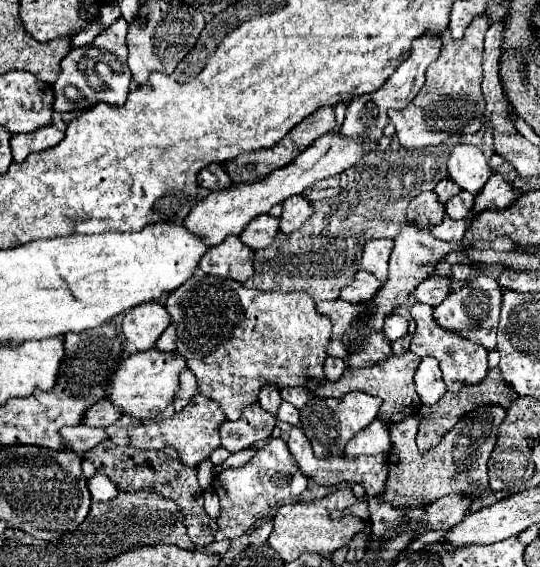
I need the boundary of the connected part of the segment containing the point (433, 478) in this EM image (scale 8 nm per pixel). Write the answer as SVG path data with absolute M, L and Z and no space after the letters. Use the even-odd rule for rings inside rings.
M485 404L473 412L467 412L447 434L443 434L441 442L425 454L417 452L415 444L419 424L425 420L421 412L409 414L405 420L389 426L393 448L387 456L389 478L385 484L385 500L397 506L405 506L427 504L453 492L483 492L489 486L487 460L497 444L497 428L501 426L505 412L507 410L499 404Z

